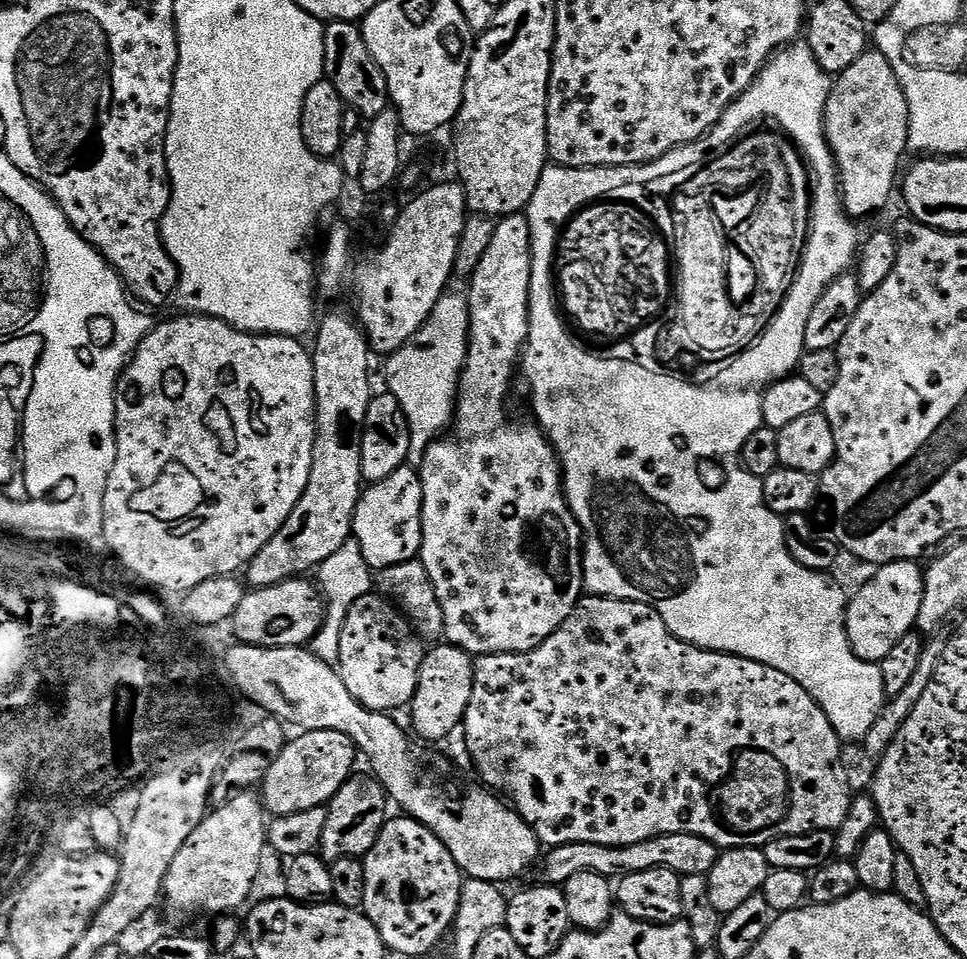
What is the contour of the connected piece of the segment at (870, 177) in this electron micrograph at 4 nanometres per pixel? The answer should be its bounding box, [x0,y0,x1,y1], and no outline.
[824,50,909,218]

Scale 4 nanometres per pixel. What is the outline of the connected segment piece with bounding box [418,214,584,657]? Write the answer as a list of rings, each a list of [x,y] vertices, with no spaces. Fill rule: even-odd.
[[[524,214],[515,216],[505,216],[497,223],[494,230],[494,238],[490,238],[490,246],[486,250],[486,254],[482,254],[482,262],[478,262],[478,266],[472,271],[468,288],[468,296],[466,292],[466,303],[468,305],[468,353],[466,354],[466,362],[464,369],[460,371],[460,382],[456,386],[456,403],[454,405],[454,415],[450,427],[439,438],[432,441],[432,445],[424,452],[424,457],[418,462],[418,471],[420,481],[422,482],[422,546],[420,547],[419,561],[424,564],[426,574],[433,584],[434,594],[437,595],[438,602],[442,608],[442,622],[444,623],[443,639],[449,644],[453,644],[455,648],[471,654],[473,657],[478,656],[496,656],[499,652],[529,652],[534,650],[542,642],[546,642],[546,638],[550,634],[554,634],[561,626],[562,622],[566,622],[566,618],[576,609],[576,605],[582,599],[584,592],[584,549],[582,547],[582,533],[580,523],[574,518],[574,514],[568,509],[568,501],[564,499],[564,485],[562,483],[562,473],[560,471],[560,459],[556,456],[556,450],[548,437],[540,431],[539,424],[528,420],[508,420],[512,416],[512,412],[508,409],[508,399],[512,396],[512,375],[517,375],[518,365],[522,360],[524,345],[528,342],[528,303],[530,302],[530,282],[532,281],[532,235],[530,234],[530,226],[528,225],[528,217]]]

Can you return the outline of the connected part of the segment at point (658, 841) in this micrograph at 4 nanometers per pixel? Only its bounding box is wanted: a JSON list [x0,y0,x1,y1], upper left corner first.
[543,834,721,886]

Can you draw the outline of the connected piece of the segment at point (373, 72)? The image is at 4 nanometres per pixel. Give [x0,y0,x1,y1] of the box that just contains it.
[324,20,390,121]

